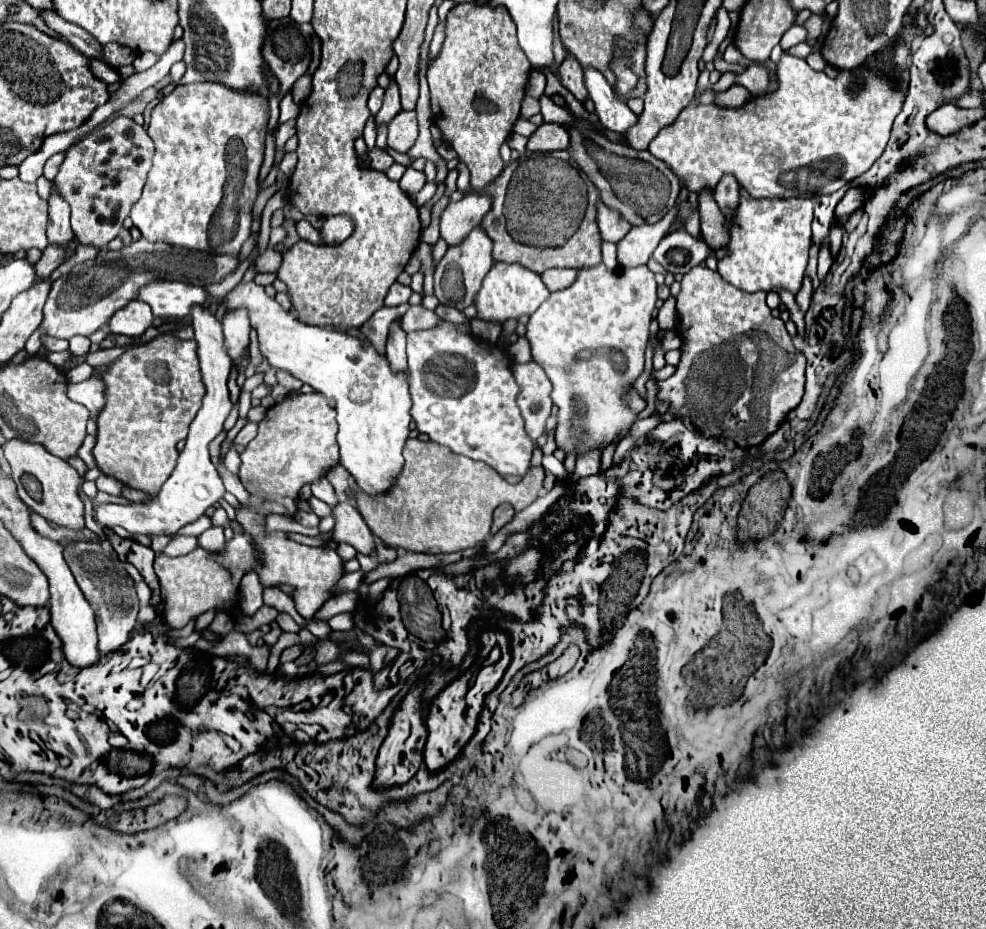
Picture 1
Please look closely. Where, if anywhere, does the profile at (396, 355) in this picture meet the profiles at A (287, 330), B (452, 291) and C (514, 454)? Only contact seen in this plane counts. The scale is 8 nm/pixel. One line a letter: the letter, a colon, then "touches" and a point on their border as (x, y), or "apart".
A: touches (391, 366)
B: apart
C: touches (406, 351)

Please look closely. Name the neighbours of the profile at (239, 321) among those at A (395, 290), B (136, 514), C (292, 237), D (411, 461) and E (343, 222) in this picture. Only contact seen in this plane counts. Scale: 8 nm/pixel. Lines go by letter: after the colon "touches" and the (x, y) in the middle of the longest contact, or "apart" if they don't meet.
A: apart
B: touches (225, 344)
C: apart
D: apart
E: apart

